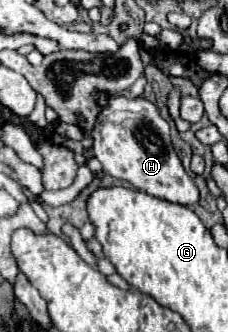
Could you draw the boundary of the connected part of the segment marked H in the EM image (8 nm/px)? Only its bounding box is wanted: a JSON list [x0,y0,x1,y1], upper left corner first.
[91,94,199,206]

